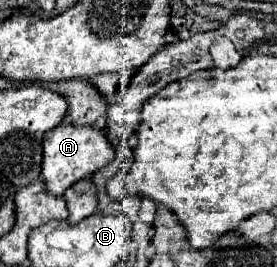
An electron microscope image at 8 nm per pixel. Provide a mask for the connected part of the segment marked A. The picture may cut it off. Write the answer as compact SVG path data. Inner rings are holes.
M61 124L55 130L45 132L43 136L43 162L41 162L39 178L49 194L61 196L77 180L89 178L91 174L107 166L113 160L113 156L115 156L113 146L109 144L109 140L101 130L95 130L91 126Z

